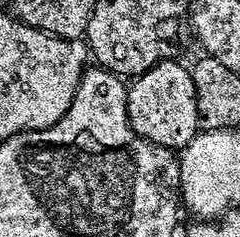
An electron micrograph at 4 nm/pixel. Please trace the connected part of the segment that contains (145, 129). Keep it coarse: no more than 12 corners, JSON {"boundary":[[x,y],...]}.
{"boundary":[[159,61],[127,88],[135,134],[180,150],[199,131],[193,73]]}

